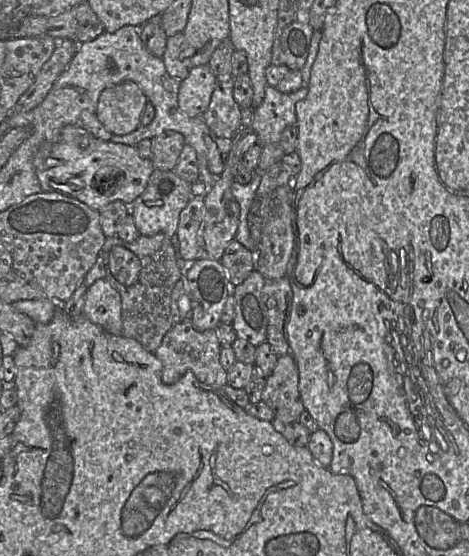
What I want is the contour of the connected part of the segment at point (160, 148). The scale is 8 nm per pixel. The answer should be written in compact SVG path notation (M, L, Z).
M164 131L150 140L152 143L151 161L155 169L173 170L186 144L184 136L177 131Z

